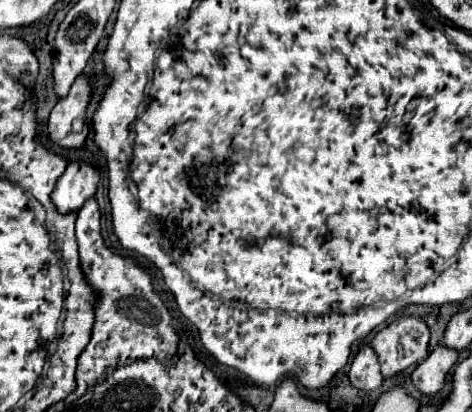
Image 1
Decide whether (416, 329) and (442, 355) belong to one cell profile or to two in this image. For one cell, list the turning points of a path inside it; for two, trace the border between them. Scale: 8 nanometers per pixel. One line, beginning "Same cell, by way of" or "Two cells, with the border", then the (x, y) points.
Two cells, with the border (412, 369), (415, 365), (418, 365), (422, 360), (424, 360), (426, 356), (428, 356), (430, 348)

